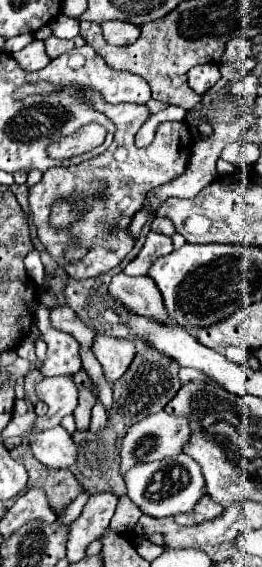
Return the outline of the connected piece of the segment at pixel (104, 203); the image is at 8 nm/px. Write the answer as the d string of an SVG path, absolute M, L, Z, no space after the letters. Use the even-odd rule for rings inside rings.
M105 104L105 116L115 124L115 140L111 144L115 158L111 160L111 166L99 166L105 164L103 158L107 158L107 154L101 154L81 164L49 168L43 172L41 182L29 188L29 206L39 240L53 260L73 278L99 276L115 268L129 254L135 244L129 228L133 216L141 210L147 192L183 174L183 170L187 170L193 146L193 138L185 122L163 122L157 128L155 140L147 148L137 148L135 135L149 117L146 105ZM57 200L71 200L83 212L83 216L67 228L51 226L49 216ZM71 246L89 248L89 254L81 260L67 260L65 252Z

